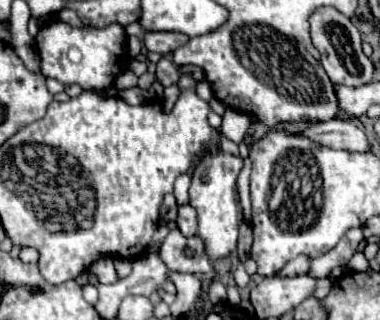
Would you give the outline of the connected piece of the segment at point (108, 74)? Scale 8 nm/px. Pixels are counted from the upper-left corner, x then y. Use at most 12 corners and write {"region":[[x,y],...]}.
{"region":[[49,21],[41,73],[103,89],[125,67],[125,29]]}

